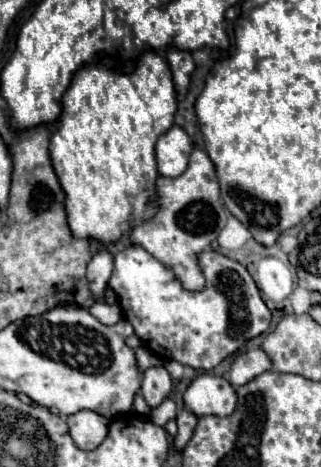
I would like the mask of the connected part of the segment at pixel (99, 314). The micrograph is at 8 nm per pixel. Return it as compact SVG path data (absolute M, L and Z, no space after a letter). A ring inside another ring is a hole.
M96 303L92 309L88 309L96 319L100 319L104 325L114 325L116 321L122 319L122 311L118 305L108 305L108 303Z

